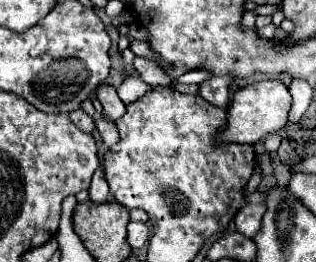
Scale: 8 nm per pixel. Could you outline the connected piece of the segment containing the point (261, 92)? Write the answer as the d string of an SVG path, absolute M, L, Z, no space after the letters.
M266 79L266 81L246 85L232 97L230 111L228 111L228 127L224 129L220 139L232 141L232 143L256 145L266 135L276 133L288 125L290 107L292 107L292 95L282 81Z

